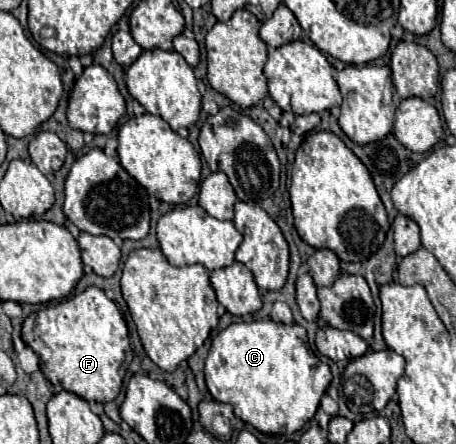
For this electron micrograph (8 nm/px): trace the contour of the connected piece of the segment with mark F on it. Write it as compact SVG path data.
M87 287L81 295L31 313L23 323L23 341L41 357L41 371L55 387L71 391L89 403L107 403L119 395L125 377L119 369L129 351L129 329L103 289Z

